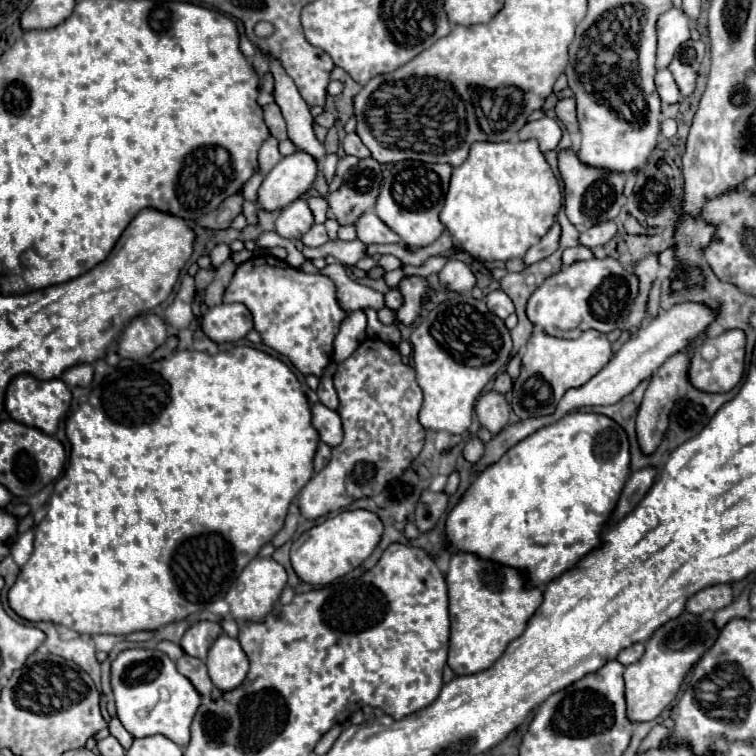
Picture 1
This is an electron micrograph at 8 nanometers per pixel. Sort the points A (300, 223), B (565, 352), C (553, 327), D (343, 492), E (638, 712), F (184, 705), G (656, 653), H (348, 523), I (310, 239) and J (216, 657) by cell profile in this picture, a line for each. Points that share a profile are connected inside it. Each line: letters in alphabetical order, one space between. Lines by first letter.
A
B
C
D
E G
F
H
I
J

